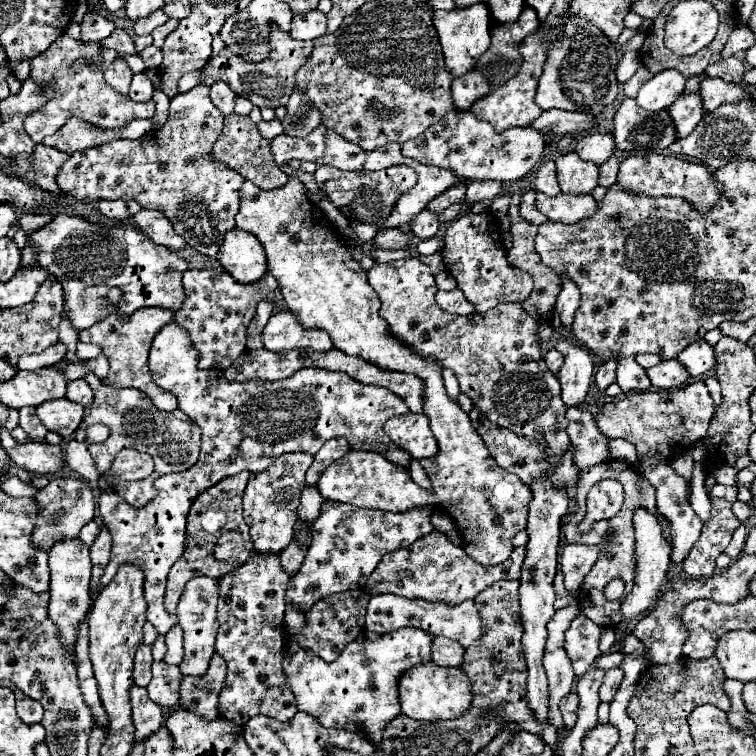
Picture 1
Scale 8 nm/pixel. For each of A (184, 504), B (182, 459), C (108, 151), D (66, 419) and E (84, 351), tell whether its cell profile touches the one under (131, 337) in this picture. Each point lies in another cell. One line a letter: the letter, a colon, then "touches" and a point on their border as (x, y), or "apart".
A: touches (149, 368)
B: touches (142, 392)
C: apart
D: apart
E: touches (93, 343)

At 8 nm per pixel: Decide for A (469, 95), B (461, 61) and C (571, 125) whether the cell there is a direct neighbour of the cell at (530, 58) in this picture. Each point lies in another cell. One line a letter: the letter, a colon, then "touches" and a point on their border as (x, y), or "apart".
A: touches (480, 99)
B: apart
C: touches (535, 118)

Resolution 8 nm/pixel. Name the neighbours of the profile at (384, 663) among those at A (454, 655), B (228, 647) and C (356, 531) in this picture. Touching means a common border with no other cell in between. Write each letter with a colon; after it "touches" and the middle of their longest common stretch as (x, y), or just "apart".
A: touches (431, 649)
B: touches (285, 676)
C: touches (298, 606)

